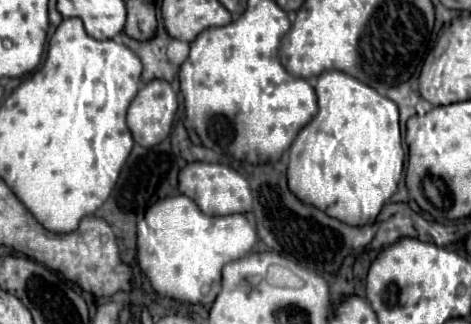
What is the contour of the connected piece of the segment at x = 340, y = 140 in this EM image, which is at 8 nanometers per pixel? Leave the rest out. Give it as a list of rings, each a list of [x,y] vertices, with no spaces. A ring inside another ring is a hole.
[[[326,71],[314,85],[318,95],[318,115],[298,133],[290,147],[288,187],[306,205],[318,207],[330,217],[348,225],[374,223],[382,205],[394,195],[404,169],[402,137],[398,127],[398,107],[376,89],[360,83],[342,71]]]

